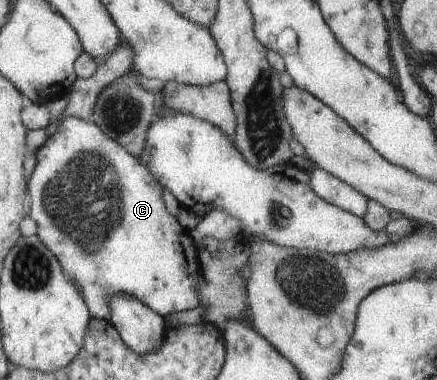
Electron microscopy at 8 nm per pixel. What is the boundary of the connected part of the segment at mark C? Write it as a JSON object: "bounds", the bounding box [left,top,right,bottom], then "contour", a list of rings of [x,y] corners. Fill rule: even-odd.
{"bounds":[27,116,200,323],"contour":[[[68,116],[59,123],[55,134],[51,135],[39,150],[36,150],[33,160],[35,164],[31,171],[32,175],[28,179],[27,196],[31,198],[31,206],[29,206],[31,210],[28,215],[37,223],[38,233],[36,235],[39,237],[39,240],[51,250],[67,278],[77,286],[85,304],[88,306],[89,314],[94,319],[101,319],[107,323],[110,322],[112,312],[109,311],[108,303],[114,297],[109,294],[113,293],[124,293],[136,298],[163,318],[171,313],[182,313],[183,311],[197,309],[200,306],[198,298],[199,245],[195,244],[192,236],[189,234],[189,230],[181,227],[177,218],[169,214],[162,197],[162,186],[149,172],[149,169],[139,163],[138,159],[129,154],[115,140],[109,138],[91,120],[87,121],[85,118]]]}

